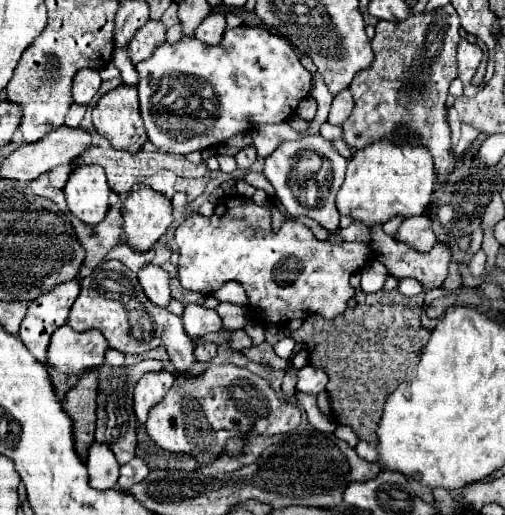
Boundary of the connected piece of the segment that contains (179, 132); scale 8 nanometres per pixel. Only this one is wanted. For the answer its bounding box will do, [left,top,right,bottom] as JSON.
[135,28,311,154]

